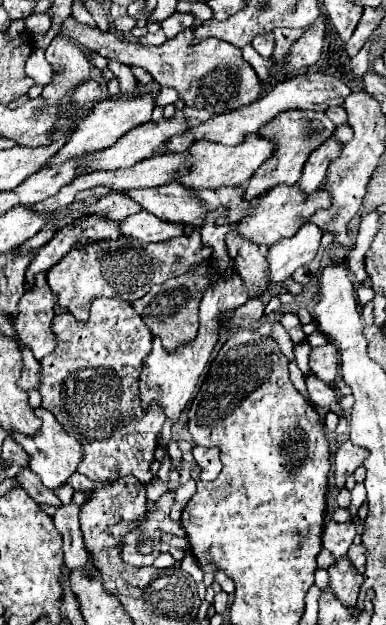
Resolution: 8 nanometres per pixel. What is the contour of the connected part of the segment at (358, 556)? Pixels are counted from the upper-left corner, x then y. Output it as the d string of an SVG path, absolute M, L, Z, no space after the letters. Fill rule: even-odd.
M352 544L350 550L348 550L348 560L354 564L354 568L356 568L360 574L364 572L366 556L368 556L368 550L366 550L362 544Z

